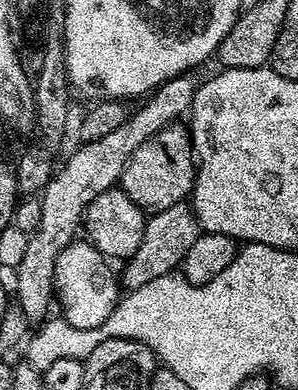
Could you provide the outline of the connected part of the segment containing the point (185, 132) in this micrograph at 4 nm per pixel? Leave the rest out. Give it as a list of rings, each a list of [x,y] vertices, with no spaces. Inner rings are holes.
[[[180,123],[168,125],[150,139],[146,139],[146,143],[142,143],[142,147],[138,147],[134,155],[130,155],[118,185],[126,195],[130,195],[133,206],[141,205],[142,208],[148,209],[147,211],[165,209],[181,204],[191,194],[192,184],[196,182],[196,158],[190,144],[189,130],[185,126],[183,129],[182,126]]]

